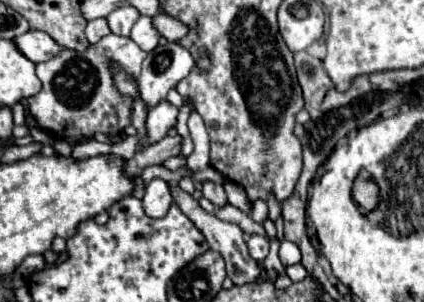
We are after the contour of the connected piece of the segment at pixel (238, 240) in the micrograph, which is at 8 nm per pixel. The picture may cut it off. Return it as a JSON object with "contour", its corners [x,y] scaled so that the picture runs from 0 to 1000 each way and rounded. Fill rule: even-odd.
{"contour":[[[399,609],[399,623],[403,623],[403,649],[408,649],[408,669],[427,689],[427,702],[474,762],[474,775],[483,781],[483,795],[493,801],[493,821],[498,828],[507,828],[507,834],[517,834],[521,848],[526,848],[526,861],[531,861],[531,874],[535,874],[535,914],[554,934],[554,940],[583,940],[583,934],[601,934],[606,921],[611,921],[611,881],[606,881],[606,868],[587,848],[587,834],[583,834],[583,808],[578,808],[578,775],[573,775],[573,762],[559,748],[559,742],[545,742],[545,735],[526,735],[526,728],[517,728],[507,709],[493,709],[493,702],[483,702],[474,682],[469,682],[469,669],[450,649],[450,642],[441,642],[436,629],[427,629],[417,609]]]}

